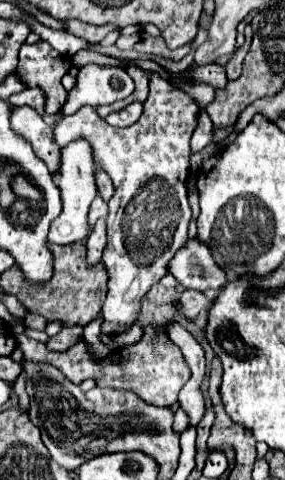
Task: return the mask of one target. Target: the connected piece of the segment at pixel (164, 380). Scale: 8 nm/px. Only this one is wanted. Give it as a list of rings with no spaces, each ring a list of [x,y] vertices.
[[[145,326],[143,330],[145,330],[145,334],[143,334],[143,338],[137,344],[127,346],[127,348],[111,354],[103,362],[93,362],[89,352],[87,352],[87,348],[83,348],[83,342],[73,346],[73,348],[69,348],[67,352],[55,352],[55,350],[49,350],[45,344],[21,334],[21,336],[17,336],[17,342],[19,342],[17,346],[23,350],[25,360],[49,362],[49,364],[57,366],[75,384],[81,384],[83,380],[93,378],[97,382],[97,386],[101,386],[101,388],[127,390],[127,392],[137,394],[147,404],[171,406],[171,404],[177,402],[179,390],[183,388],[183,384],[191,376],[189,366],[185,364],[185,358],[181,354],[179,346],[169,340],[169,336],[165,334],[163,328]]]

